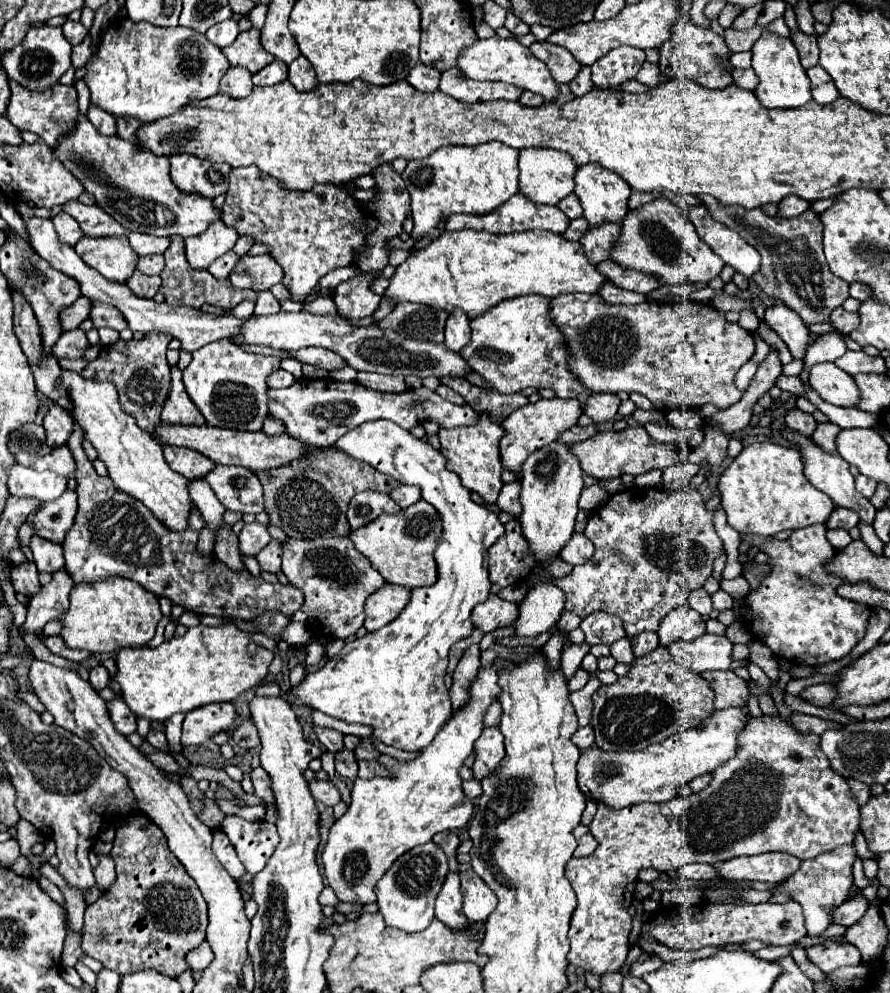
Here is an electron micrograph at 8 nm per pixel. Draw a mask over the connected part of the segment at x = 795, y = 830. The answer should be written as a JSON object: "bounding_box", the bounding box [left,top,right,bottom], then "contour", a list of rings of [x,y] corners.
{"bounding_box":[566,717,860,977],"contour":[[[752,717],[740,735],[736,757],[720,765],[712,773],[712,783],[704,791],[692,793],[690,799],[676,795],[666,803],[640,803],[624,809],[612,809],[598,801],[598,813],[590,823],[592,835],[598,839],[596,851],[590,857],[570,859],[566,863],[566,879],[578,895],[578,907],[570,919],[568,931],[568,963],[598,977],[620,971],[630,951],[628,935],[632,929],[632,917],[628,907],[634,897],[640,869],[656,867],[658,871],[678,871],[688,863],[716,865],[718,861],[768,851],[784,851],[798,859],[812,859],[820,853],[852,843],[858,829],[860,807],[850,797],[844,777],[832,771],[826,755],[820,749],[820,737],[796,733],[780,717]]]}

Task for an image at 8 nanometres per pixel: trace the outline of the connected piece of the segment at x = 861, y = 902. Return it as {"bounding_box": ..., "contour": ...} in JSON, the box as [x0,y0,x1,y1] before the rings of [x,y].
{"bounding_box":[834,893,870,925],"contour":[[[862,893],[854,895],[852,899],[844,901],[842,907],[838,907],[834,911],[834,923],[840,923],[840,925],[854,925],[854,923],[858,923],[864,917],[868,905],[870,905],[870,901]]]}

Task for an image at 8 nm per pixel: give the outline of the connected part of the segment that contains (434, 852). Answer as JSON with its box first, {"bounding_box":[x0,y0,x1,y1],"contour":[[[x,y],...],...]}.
{"bounding_box":[376,843,448,933],"contour":[[[424,843],[420,847],[414,847],[412,851],[406,851],[396,863],[384,873],[384,879],[376,885],[376,897],[380,913],[384,915],[384,921],[390,927],[414,933],[422,931],[430,925],[434,919],[434,899],[444,883],[444,877],[448,873],[448,861],[444,851],[436,843]]]}

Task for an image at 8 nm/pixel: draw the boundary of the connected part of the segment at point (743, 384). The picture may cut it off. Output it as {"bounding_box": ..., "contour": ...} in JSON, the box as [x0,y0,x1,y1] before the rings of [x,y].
{"bounding_box":[736,361,756,391],"contour":[[[748,361],[748,363],[738,371],[738,375],[736,375],[736,387],[738,387],[740,391],[746,391],[746,387],[750,385],[754,373],[756,373],[756,365],[754,365],[752,361]]]}

